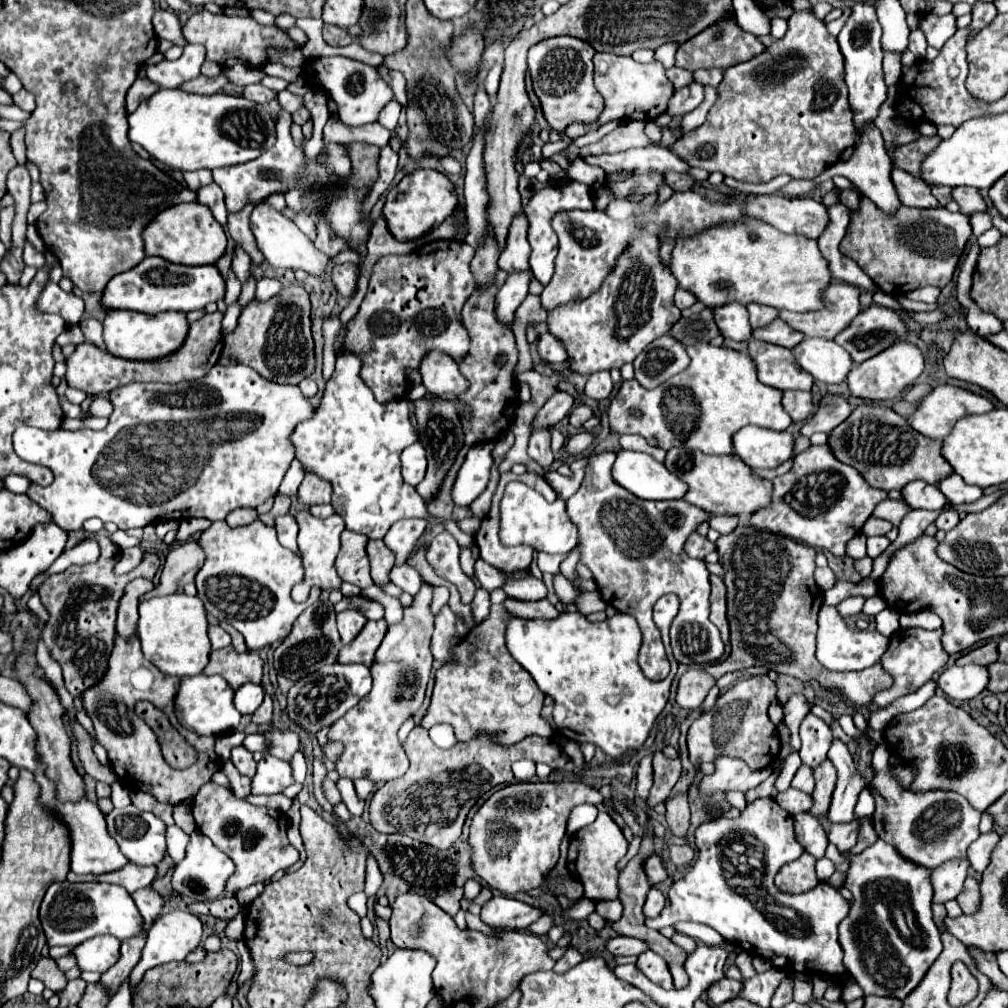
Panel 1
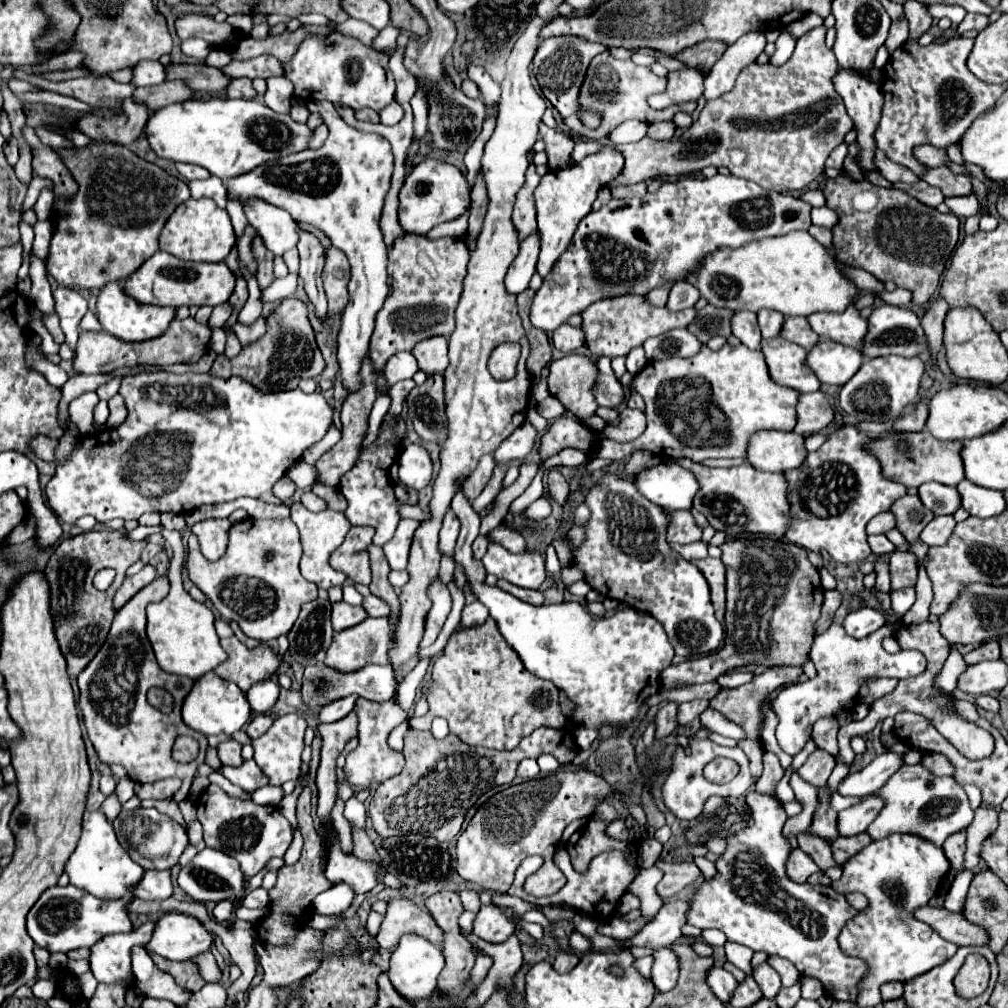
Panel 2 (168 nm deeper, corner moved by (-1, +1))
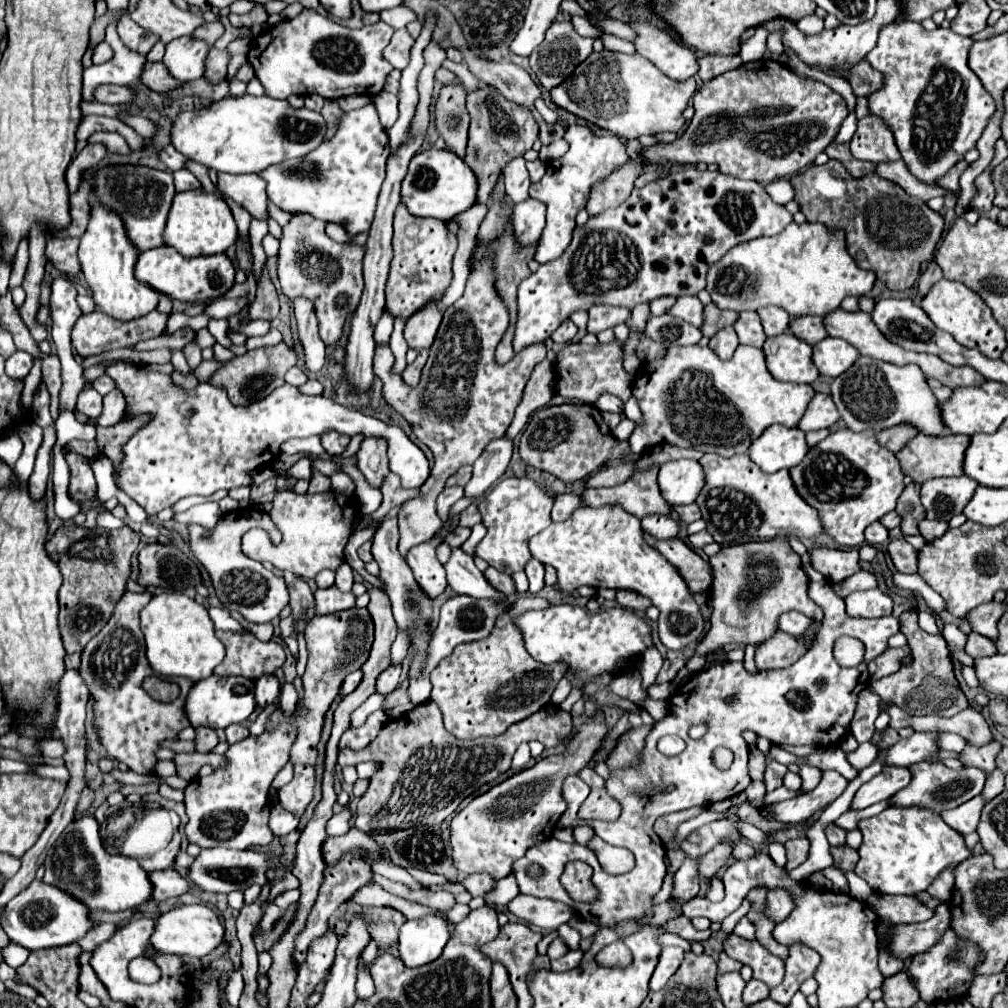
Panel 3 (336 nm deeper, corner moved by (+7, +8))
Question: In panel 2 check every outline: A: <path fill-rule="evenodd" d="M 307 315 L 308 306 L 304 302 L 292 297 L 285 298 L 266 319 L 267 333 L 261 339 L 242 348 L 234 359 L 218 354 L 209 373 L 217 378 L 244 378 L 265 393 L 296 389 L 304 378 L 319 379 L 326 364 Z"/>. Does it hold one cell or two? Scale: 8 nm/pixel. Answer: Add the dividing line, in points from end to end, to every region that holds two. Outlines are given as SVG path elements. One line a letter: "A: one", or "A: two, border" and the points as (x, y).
A: one

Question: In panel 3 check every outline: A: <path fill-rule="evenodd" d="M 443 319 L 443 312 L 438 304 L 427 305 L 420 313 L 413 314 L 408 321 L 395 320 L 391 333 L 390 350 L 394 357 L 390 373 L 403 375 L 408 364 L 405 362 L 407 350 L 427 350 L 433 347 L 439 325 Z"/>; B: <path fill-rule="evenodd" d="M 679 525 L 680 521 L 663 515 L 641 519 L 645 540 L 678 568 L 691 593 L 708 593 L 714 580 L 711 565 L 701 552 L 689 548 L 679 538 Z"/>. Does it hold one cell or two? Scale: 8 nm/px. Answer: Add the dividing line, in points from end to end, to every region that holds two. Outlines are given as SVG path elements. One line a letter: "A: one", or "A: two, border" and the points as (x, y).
A: two, border (405, 321), (403, 324), (403, 336), (410, 348)
B: two, border (644, 533), (649, 533), (661, 540), (678, 538)

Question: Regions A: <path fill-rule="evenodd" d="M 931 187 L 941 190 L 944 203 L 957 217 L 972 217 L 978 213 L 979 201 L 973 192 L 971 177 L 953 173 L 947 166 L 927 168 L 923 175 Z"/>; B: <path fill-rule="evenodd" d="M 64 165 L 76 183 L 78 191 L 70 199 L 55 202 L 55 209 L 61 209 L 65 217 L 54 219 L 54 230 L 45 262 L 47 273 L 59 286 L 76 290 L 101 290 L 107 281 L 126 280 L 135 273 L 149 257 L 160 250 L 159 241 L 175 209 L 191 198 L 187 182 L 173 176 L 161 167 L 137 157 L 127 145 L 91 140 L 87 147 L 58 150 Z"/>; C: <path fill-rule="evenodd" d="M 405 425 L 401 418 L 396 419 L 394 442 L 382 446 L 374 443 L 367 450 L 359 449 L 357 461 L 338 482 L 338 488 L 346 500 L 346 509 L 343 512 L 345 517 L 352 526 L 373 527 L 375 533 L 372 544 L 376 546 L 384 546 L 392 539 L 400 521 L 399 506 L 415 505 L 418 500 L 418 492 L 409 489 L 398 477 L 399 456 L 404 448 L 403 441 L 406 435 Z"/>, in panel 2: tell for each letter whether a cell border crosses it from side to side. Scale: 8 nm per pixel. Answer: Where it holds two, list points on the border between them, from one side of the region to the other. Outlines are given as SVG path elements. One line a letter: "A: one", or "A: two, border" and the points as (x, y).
A: two, border (973, 193), (958, 196), (944, 197)
B: one
C: one

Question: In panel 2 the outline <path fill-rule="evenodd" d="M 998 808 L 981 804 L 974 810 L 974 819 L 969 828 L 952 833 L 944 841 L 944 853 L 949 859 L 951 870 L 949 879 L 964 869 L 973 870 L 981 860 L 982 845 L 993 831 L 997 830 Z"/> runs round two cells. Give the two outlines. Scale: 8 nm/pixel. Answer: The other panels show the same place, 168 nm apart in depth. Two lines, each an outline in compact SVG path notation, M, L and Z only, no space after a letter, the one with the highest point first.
M981 804L974 810L974 819L967 828L966 852L964 855L964 869L973 870L981 860L982 845L993 831L997 830L998 808Z
M961 829L960 832L952 833L952 836L944 841L943 849L944 853L949 859L951 864L951 870L949 874L949 879L957 876L959 872L964 870L964 855L967 849L967 829Z

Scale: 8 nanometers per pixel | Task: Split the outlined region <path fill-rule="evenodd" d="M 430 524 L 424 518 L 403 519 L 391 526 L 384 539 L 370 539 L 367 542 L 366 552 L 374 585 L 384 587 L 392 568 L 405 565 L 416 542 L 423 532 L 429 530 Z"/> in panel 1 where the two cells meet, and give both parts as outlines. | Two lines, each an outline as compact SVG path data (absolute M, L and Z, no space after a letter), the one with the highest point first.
M424 518L403 519L391 526L391 530L384 535L384 542L389 550L395 554L395 565L405 565L407 558L415 549L416 542L422 533L429 530L431 522Z
M370 539L366 545L366 552L374 585L384 587L389 581L389 573L395 566L395 554L389 550L383 539Z

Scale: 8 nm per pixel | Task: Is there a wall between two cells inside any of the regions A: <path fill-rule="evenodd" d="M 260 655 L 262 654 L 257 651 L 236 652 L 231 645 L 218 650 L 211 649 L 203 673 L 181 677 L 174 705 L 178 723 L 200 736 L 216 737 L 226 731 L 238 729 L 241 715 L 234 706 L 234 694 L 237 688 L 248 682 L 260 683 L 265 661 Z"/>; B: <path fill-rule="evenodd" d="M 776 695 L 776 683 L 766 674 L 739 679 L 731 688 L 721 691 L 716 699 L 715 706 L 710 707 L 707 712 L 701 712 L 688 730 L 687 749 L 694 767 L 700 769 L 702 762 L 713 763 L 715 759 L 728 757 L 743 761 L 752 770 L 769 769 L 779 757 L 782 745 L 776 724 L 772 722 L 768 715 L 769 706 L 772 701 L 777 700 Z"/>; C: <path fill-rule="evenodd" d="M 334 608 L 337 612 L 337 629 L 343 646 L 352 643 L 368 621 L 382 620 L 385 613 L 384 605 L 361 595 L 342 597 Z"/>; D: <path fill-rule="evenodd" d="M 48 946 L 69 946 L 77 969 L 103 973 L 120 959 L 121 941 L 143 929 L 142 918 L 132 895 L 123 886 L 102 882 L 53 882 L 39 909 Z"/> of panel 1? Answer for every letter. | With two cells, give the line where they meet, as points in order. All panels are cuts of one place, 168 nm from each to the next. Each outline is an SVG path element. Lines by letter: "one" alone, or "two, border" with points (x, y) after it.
A: two, border (202, 673), (218, 673), (235, 690)
B: one
C: two, border (337, 613), (343, 609), (354, 608), (368, 620)
D: two, border (120, 941), (109, 934), (97, 934), (71, 949)

